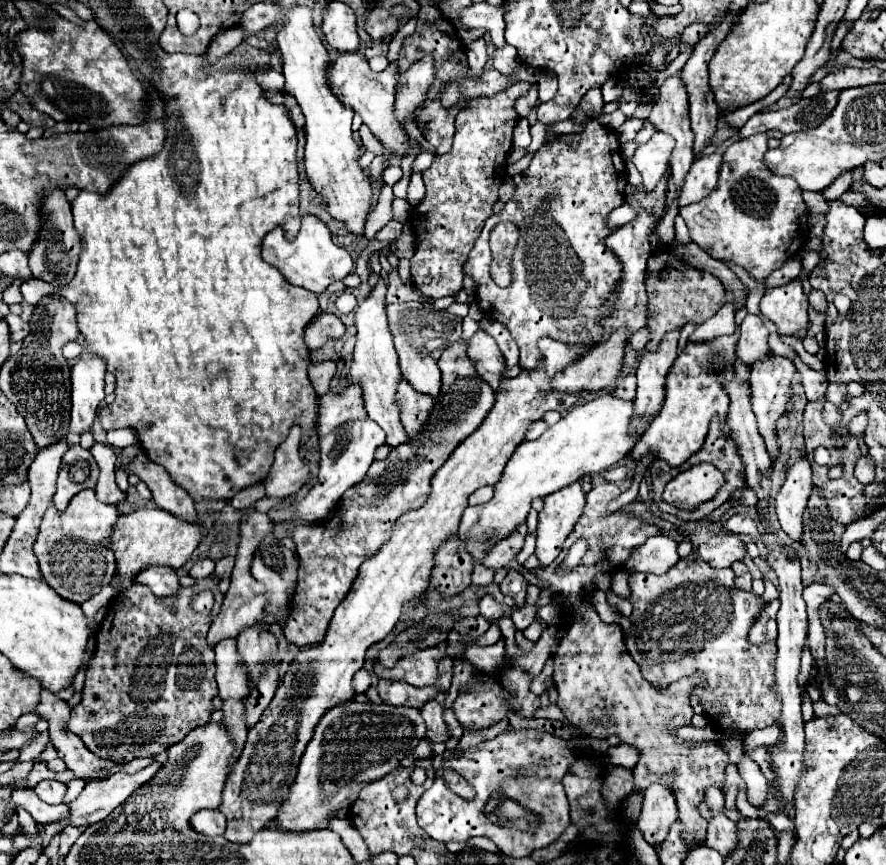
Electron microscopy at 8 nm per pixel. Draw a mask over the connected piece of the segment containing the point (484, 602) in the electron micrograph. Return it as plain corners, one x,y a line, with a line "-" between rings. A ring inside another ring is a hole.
485,595
485,597
481,597
481,615
483,615
489,623
495,623
495,621
503,615
503,611
501,611
501,605
499,605
493,597

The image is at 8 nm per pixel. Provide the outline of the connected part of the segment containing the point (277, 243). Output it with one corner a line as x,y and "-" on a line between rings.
313,215
303,217
301,231
293,241
287,241
281,229
273,229
263,241
263,259
269,265
277,267
289,283
313,293
323,293
333,281
345,279
353,271
353,259
347,253
347,249
335,245
331,241
327,225

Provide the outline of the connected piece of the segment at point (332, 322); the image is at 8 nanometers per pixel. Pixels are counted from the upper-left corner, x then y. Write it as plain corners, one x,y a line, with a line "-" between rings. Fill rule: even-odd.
321,313
317,315
305,331
305,343
311,351
323,349
323,345
329,339
339,339
345,333
345,325
341,323
341,319
333,313

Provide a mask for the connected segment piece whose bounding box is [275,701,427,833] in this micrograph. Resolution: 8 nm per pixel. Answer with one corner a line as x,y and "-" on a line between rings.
349,701
345,707
333,707
333,711
323,715
301,757
289,797
275,815
277,829
291,833
327,829
329,821
337,817
337,811
341,807
349,809
361,787
393,771
425,737
425,731
421,713
411,707
357,701

